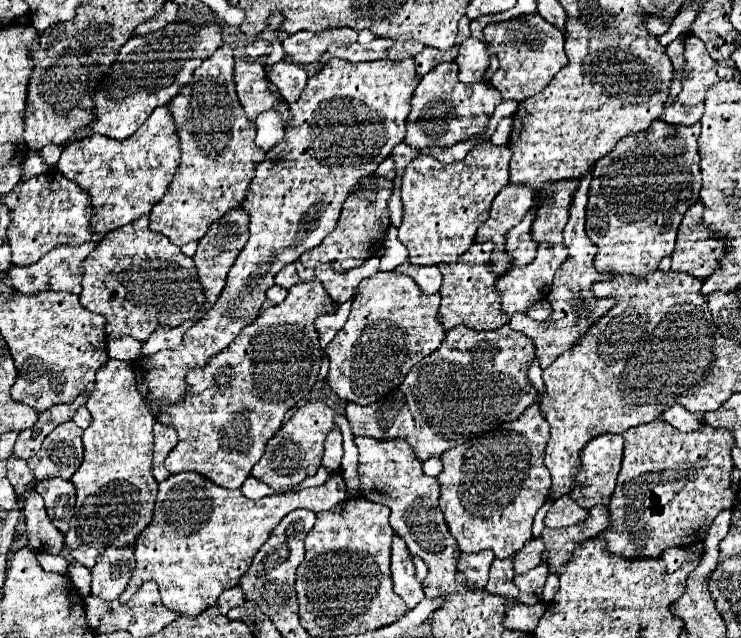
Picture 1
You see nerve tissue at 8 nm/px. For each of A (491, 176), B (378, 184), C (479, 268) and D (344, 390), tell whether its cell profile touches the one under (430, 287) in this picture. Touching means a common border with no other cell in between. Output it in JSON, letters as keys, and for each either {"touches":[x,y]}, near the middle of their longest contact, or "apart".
{"A":{"touches":[421,264]},"B":"apart","C":{"touches":[442,277]},"D":{"touches":[416,283]}}

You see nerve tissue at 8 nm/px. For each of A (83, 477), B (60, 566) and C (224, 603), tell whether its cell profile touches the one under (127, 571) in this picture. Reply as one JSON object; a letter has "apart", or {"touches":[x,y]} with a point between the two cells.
{"A":{"touches":[110,547]},"B":"apart","C":"apart"}

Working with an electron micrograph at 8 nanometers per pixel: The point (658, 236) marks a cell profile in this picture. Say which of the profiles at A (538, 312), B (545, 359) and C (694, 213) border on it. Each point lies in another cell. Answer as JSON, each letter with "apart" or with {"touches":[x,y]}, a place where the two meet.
{"A":"apart","B":{"touches":[585,229]},"C":{"touches":[679,225]}}

